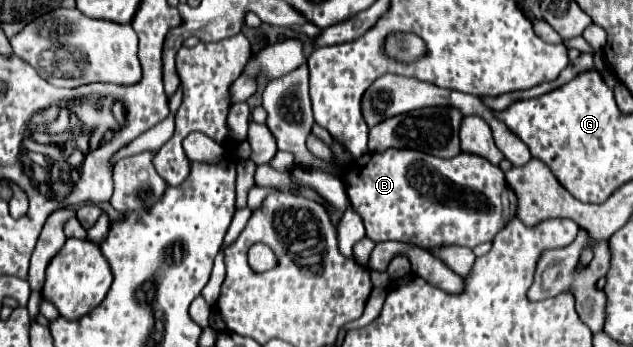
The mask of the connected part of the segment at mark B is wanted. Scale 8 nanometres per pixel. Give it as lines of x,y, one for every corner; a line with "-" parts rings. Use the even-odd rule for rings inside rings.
389,148
387,152
369,152
357,160
353,160
343,172
343,182
351,206
363,218
367,236
375,242
399,240
411,242
419,248
431,246
467,246
475,248
483,242
493,242
497,232
517,216
517,198
511,188
505,184
505,174
499,166
489,164
489,160
481,156
473,156
467,152
457,154
457,158
441,160
439,156
429,156
421,150
397,150

